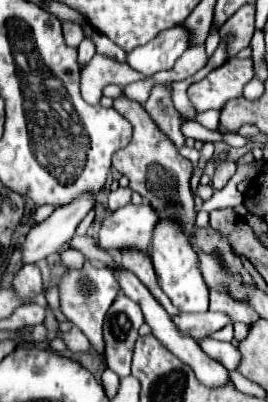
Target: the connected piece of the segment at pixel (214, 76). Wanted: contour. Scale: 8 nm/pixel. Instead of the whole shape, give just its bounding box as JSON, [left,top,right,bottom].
[188,59,252,111]

